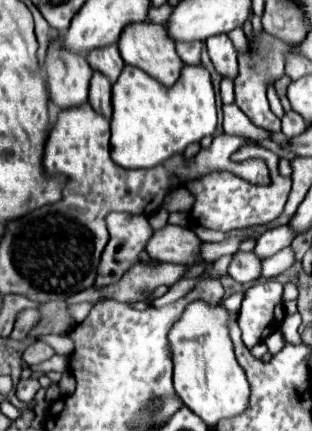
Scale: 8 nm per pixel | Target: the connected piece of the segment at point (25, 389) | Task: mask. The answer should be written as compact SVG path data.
M26 378L26 380L20 380L20 382L18 382L18 386L16 386L16 396L18 396L22 402L30 402L38 390L40 390L40 382L38 382L36 378Z

